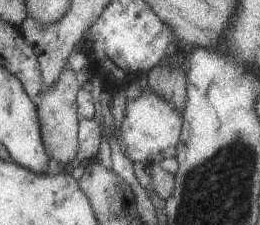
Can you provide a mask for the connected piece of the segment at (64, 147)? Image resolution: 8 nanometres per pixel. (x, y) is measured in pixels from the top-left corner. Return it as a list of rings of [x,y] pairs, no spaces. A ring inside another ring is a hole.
[[[67,62],[63,67],[63,72],[59,74],[59,80],[56,80],[51,88],[41,89],[39,102],[36,106],[44,148],[50,159],[62,165],[71,162],[75,158],[78,147],[79,116],[76,110],[76,94],[80,88],[79,82],[75,79],[75,73],[70,69]]]

